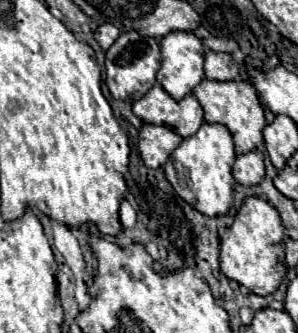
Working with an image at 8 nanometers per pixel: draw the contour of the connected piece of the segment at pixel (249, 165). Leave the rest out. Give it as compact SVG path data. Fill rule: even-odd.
M251 150L247 154L239 154L233 164L233 178L237 184L253 186L259 184L265 176L263 156L257 150Z

